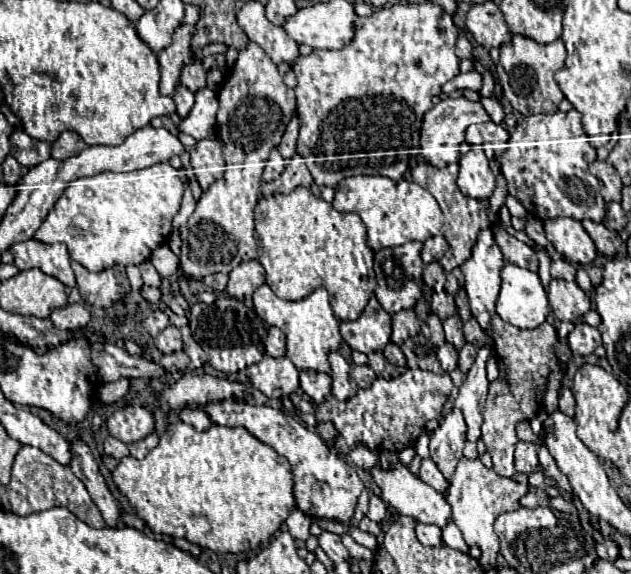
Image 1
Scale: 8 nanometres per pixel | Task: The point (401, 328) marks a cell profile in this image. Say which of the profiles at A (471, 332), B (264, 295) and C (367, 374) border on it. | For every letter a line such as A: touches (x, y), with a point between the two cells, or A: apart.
A: apart
B: apart
C: apart

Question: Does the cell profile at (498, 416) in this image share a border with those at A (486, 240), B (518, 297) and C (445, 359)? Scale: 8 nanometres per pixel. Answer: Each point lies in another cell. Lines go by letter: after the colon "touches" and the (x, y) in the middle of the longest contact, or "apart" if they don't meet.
A: touches (489, 325)
B: touches (515, 325)
C: apart

